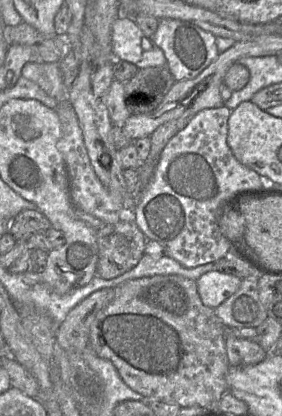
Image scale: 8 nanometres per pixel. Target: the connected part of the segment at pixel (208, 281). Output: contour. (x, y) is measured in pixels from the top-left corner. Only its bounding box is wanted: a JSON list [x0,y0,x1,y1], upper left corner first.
[196,271,242,309]

